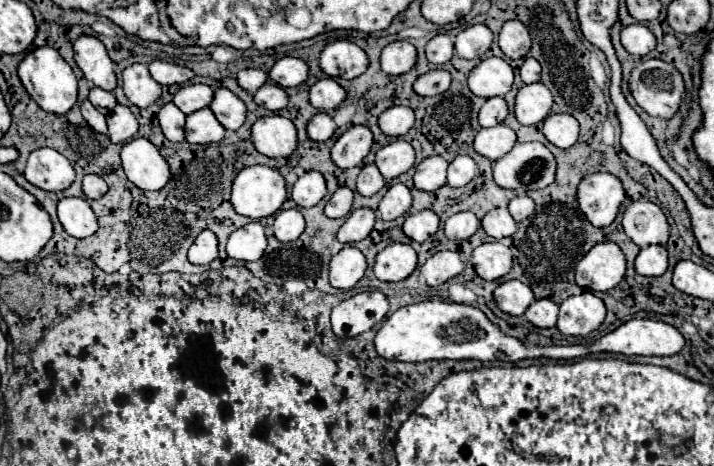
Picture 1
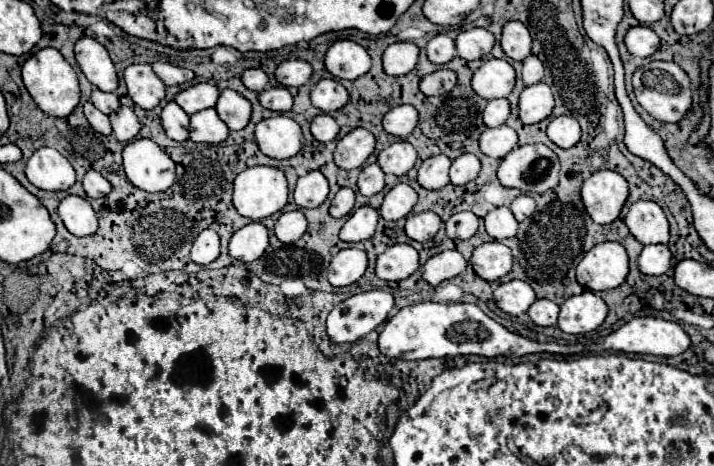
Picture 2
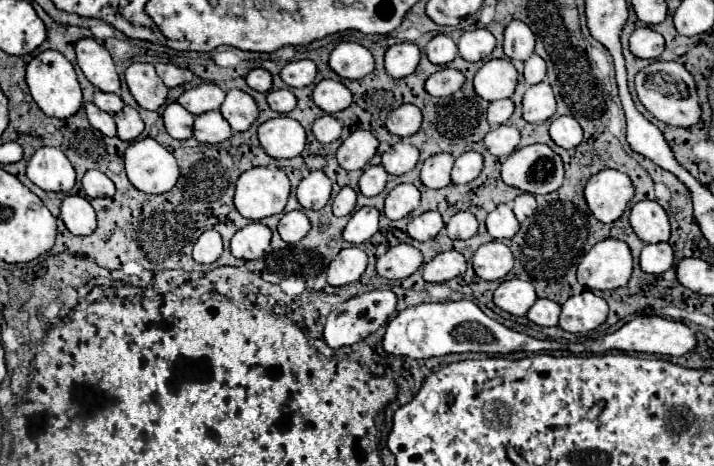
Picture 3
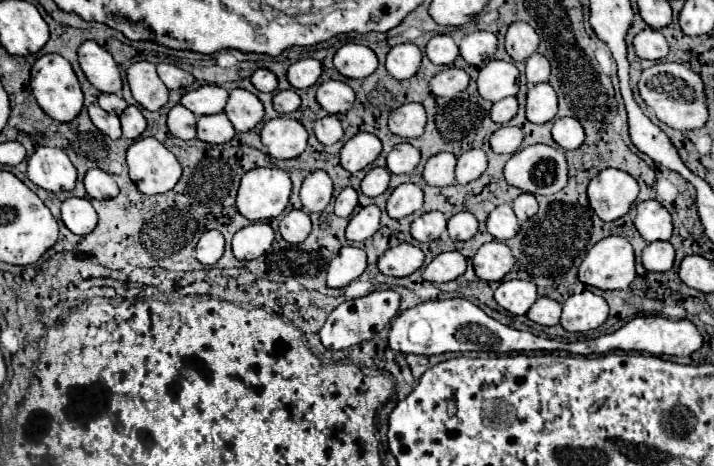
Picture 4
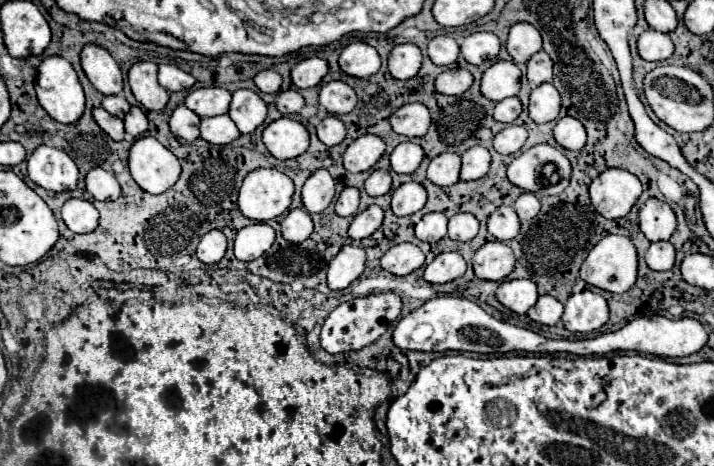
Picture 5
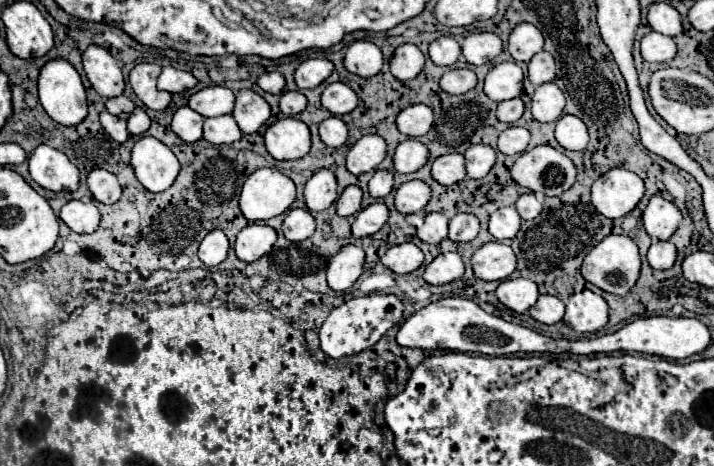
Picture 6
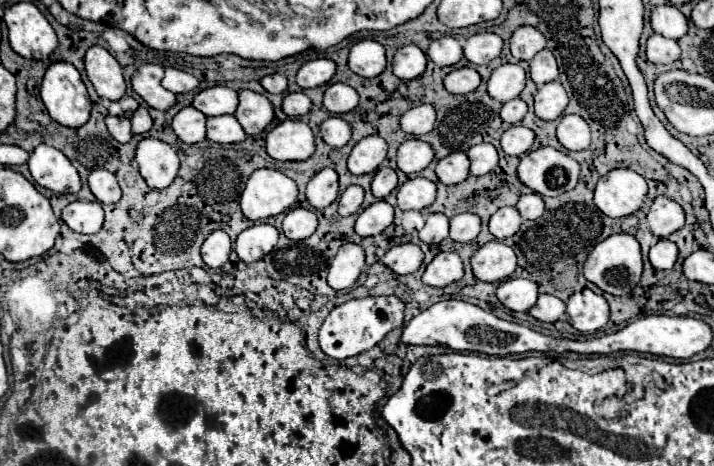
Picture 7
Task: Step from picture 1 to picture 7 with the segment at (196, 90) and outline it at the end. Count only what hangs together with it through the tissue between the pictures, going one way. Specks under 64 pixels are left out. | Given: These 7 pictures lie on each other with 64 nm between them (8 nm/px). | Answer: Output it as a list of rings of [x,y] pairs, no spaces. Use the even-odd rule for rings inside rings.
[[[212,86],[196,94],[192,106],[206,116],[234,114],[238,108],[238,92],[228,86]]]

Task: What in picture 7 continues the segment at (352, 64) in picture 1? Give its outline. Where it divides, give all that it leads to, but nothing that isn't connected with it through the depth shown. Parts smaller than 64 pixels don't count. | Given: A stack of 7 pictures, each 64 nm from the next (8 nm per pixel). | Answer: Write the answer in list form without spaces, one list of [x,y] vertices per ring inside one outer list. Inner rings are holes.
[[[360,40],[352,46],[348,56],[348,66],[352,72],[364,78],[374,78],[386,68],[384,46],[374,40]]]

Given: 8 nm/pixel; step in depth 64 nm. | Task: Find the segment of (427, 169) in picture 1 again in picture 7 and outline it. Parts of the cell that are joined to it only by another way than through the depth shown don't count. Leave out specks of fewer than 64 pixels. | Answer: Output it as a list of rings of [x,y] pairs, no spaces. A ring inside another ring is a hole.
[[[452,152],[452,156],[446,156],[438,160],[436,174],[440,182],[444,184],[460,184],[470,176],[470,160],[466,152]]]

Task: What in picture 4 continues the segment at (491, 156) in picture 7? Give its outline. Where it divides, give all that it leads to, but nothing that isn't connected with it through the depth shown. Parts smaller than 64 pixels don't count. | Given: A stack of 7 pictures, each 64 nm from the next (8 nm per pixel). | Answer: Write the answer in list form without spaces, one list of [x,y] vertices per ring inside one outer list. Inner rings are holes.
[[[468,150],[458,158],[458,166],[456,166],[456,182],[458,184],[468,184],[476,178],[480,178],[488,168],[488,160],[486,160],[486,152],[484,150]]]

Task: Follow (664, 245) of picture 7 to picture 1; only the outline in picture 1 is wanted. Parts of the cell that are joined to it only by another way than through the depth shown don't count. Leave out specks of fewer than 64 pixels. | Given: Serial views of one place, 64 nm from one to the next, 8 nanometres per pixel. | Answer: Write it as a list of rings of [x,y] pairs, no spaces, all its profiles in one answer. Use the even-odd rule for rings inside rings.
[[[648,246],[642,248],[636,256],[636,272],[642,276],[662,276],[668,270],[668,252],[666,246]]]

